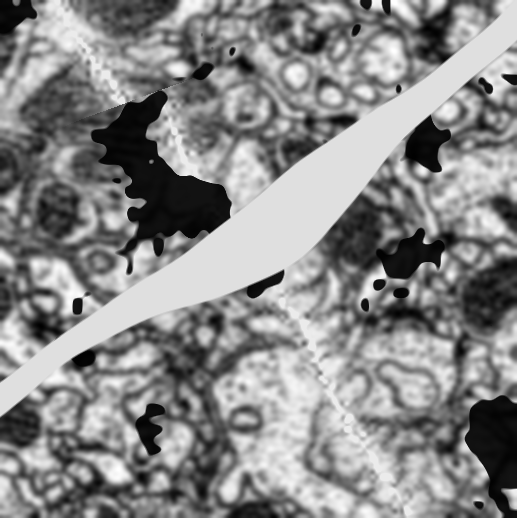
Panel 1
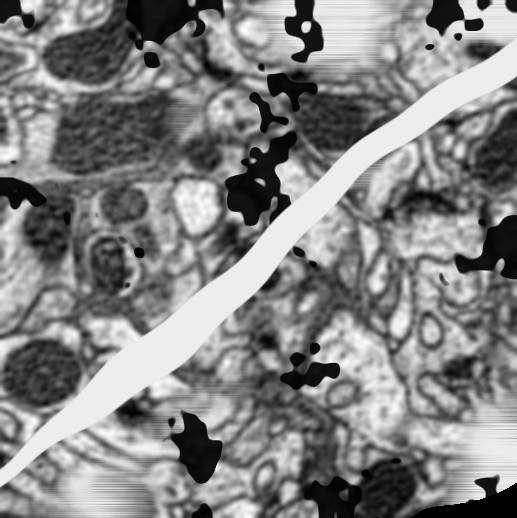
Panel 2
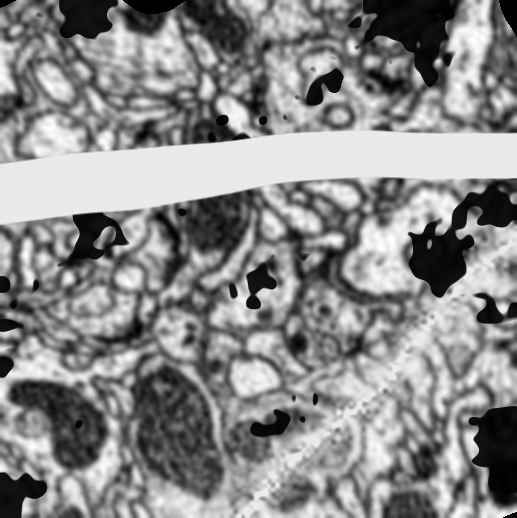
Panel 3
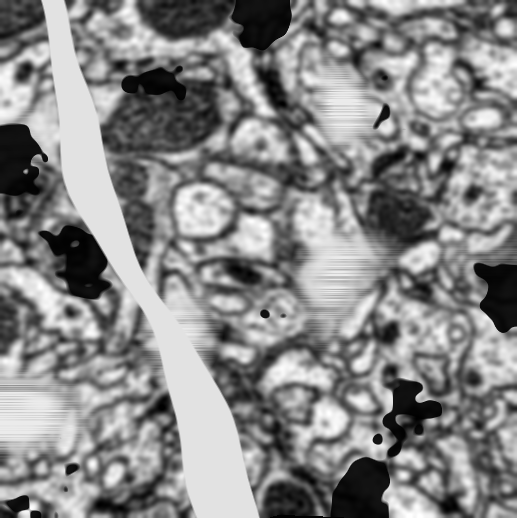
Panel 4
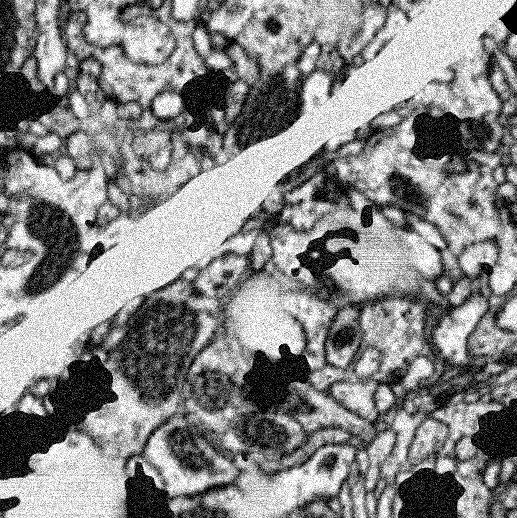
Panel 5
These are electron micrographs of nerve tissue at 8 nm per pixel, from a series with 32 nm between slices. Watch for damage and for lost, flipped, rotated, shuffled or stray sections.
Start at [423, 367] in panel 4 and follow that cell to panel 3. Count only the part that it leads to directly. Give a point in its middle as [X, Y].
[319, 68]

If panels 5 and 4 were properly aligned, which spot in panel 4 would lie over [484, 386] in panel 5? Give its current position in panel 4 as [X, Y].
[244, 421]

